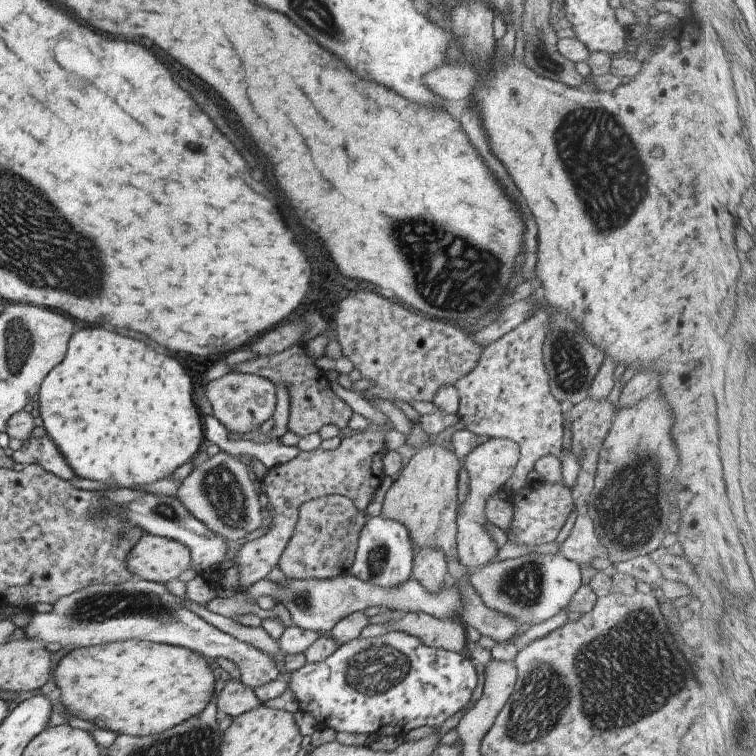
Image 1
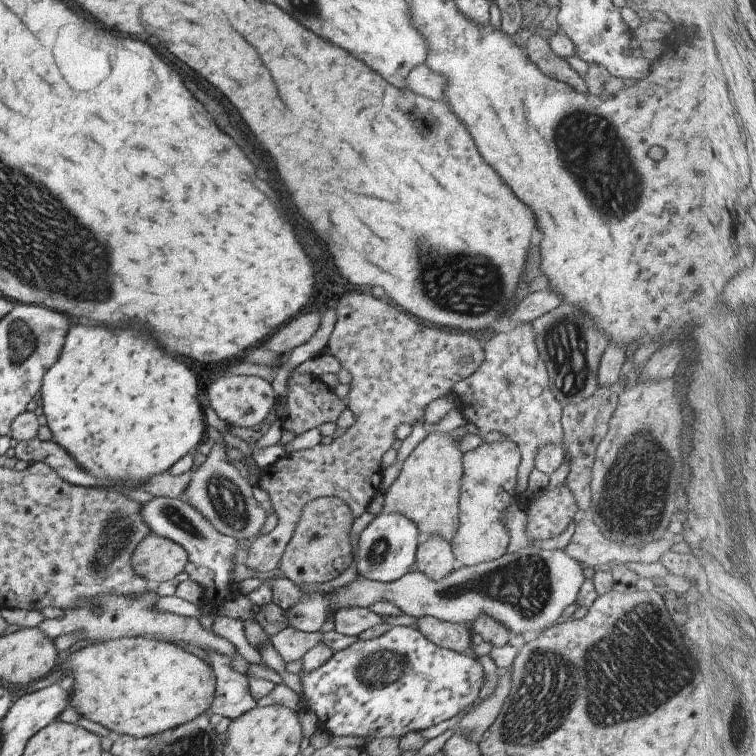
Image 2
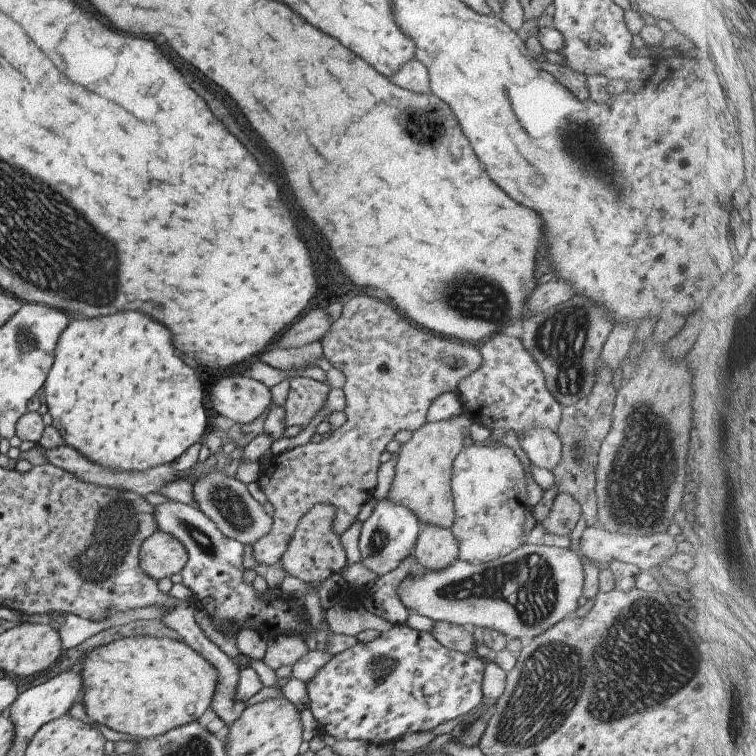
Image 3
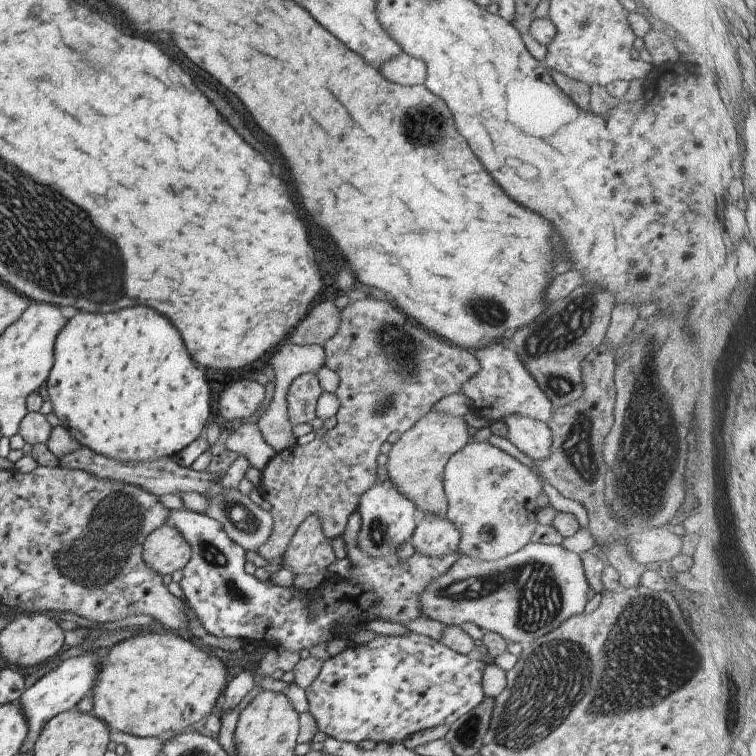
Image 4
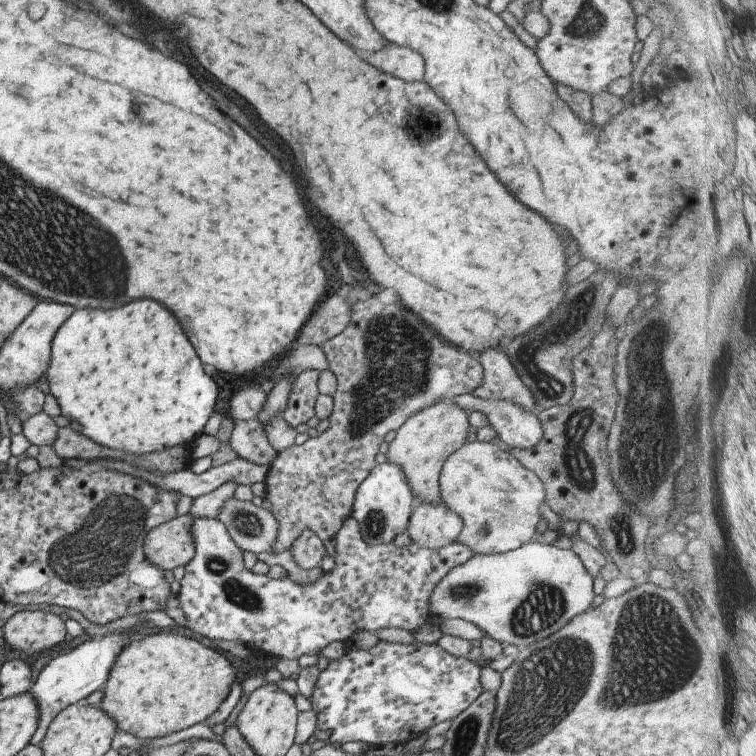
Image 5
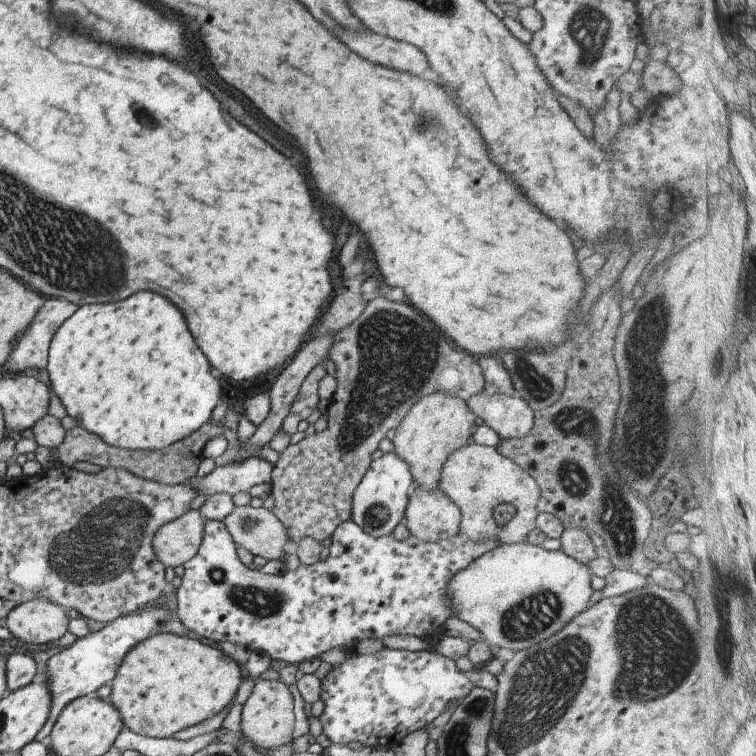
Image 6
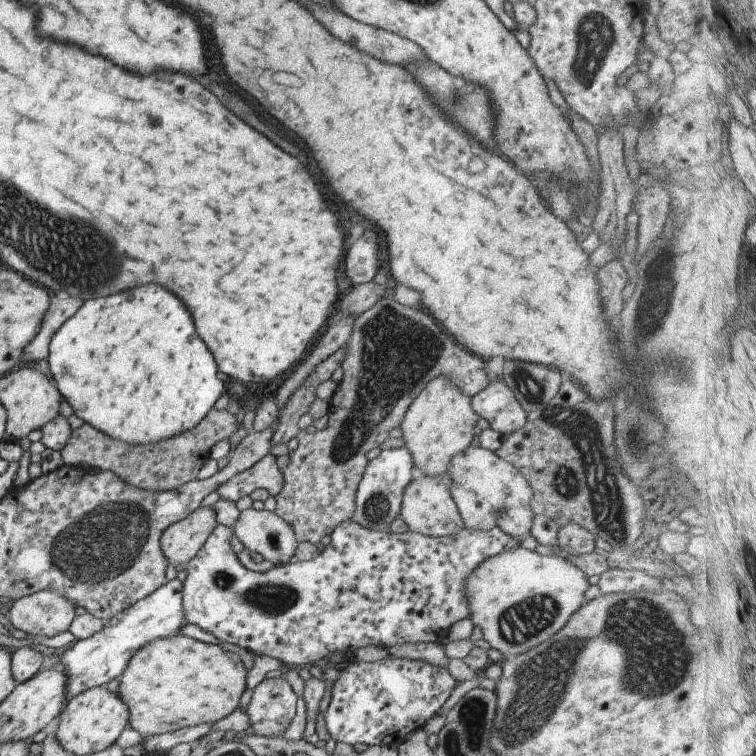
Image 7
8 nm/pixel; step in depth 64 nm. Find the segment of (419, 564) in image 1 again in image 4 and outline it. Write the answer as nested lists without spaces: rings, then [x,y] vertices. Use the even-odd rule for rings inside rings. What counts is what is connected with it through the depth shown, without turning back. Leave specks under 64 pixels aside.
[[[419,513],[410,544],[418,553],[436,556],[458,551],[461,540],[459,529],[446,517]]]

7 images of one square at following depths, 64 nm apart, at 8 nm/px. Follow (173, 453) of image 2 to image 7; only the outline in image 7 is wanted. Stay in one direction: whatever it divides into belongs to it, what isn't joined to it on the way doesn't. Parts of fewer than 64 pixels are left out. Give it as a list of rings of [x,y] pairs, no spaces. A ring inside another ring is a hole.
[[[158,284],[136,286],[114,296],[90,298],[84,302],[84,306],[54,334],[47,360],[52,380],[74,414],[84,424],[130,446],[158,444],[194,428],[206,418],[223,392],[228,391],[218,378],[214,356],[196,332],[192,314],[178,296]]]

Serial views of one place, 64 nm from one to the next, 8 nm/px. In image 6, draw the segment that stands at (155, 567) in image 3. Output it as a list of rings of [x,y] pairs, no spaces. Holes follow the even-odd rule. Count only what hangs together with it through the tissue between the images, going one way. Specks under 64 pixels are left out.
[[[190,510],[156,532],[153,548],[162,565],[174,568],[194,558],[200,549],[207,520],[199,510]]]

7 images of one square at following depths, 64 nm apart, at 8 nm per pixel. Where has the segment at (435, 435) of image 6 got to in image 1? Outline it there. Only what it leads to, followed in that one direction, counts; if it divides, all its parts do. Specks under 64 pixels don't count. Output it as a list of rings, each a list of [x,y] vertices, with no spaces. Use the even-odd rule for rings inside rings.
[[[436,443],[432,446],[426,446],[416,452],[410,458],[406,468],[400,472],[399,478],[396,478],[390,489],[386,492],[380,517],[388,520],[402,522],[410,534],[412,550],[415,553],[428,548],[438,548],[444,552],[448,560],[448,579],[447,581],[460,588],[462,592],[462,612],[460,620],[467,626],[476,628],[482,636],[488,636],[498,642],[508,642],[521,631],[521,625],[492,608],[488,608],[482,598],[478,596],[476,590],[470,584],[471,570],[460,564],[457,552],[457,518],[458,510],[458,472],[462,464],[456,458],[456,454],[444,446],[438,446]]]

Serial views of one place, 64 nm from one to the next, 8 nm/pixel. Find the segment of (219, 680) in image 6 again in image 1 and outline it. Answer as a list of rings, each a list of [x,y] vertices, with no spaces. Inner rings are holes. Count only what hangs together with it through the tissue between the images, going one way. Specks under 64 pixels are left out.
[[[129,639],[65,651],[53,669],[66,711],[118,735],[151,736],[198,716],[216,694],[216,676],[205,658],[180,645]]]

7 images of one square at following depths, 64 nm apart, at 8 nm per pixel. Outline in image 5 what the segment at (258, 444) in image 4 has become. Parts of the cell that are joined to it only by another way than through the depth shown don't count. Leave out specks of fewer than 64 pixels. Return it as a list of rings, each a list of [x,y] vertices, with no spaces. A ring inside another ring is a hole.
[[[258,419],[238,422],[229,442],[240,458],[258,466],[270,466],[278,454],[277,450],[270,446]]]

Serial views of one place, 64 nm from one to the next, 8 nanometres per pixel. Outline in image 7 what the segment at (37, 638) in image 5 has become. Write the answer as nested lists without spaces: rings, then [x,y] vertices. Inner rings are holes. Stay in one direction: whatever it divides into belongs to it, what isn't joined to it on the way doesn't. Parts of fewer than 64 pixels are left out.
[[[40,590],[40,592],[15,600],[7,616],[21,636],[27,633],[29,639],[33,636],[52,638],[69,630],[72,620],[76,617],[76,607],[72,600],[68,600],[66,596],[58,596],[58,592],[54,590]]]

